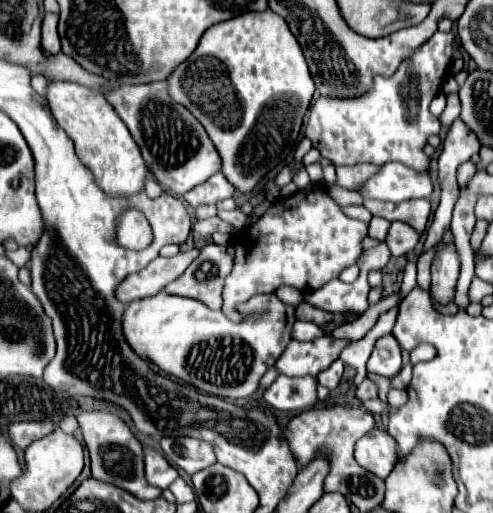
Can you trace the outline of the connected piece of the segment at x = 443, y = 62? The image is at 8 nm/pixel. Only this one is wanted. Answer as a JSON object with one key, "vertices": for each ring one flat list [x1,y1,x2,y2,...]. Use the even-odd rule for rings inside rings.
{"vertices":[[435,32,415,54,401,62,397,72,389,78,373,76,373,86,365,96,357,98,327,98,319,96,309,110,309,122,305,136,313,142,313,148,329,158,335,166,347,164,385,164,391,160,403,162,415,170,427,172,429,158,423,154,423,146,431,134,439,134,441,122,429,112,431,100,441,94,452,63,455,34]]}

